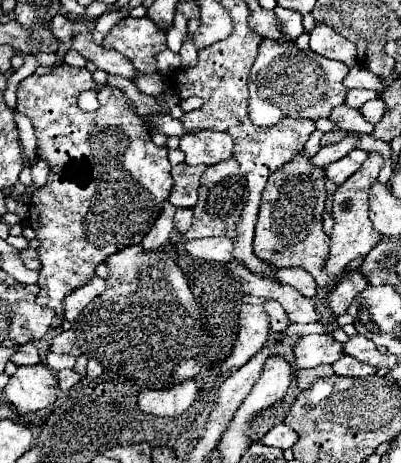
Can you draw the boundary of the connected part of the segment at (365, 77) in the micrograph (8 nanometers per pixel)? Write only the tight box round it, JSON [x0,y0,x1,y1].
[343,64,385,94]

